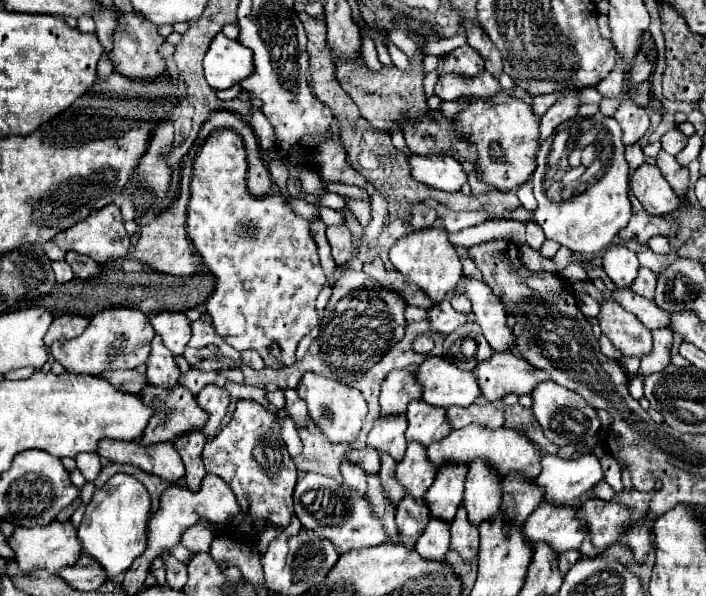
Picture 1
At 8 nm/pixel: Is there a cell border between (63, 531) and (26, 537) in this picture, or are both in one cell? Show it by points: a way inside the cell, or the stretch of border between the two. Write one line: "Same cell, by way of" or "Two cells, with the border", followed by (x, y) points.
Same cell, by way of (45, 533)

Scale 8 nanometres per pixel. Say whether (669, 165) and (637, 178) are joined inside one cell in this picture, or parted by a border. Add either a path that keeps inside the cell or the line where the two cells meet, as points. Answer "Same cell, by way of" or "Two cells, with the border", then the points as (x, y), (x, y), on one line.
Two cells, with the border (656, 165), (662, 171), (664, 178), (668, 180), (670, 186), (672, 186), (672, 188), (676, 191), (676, 194), (678, 194), (680, 198), (688, 200)

